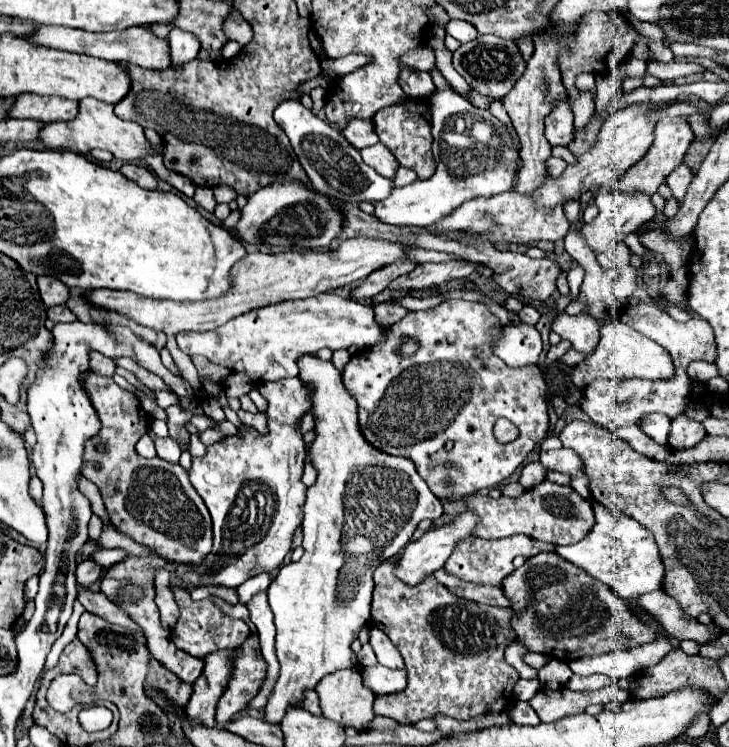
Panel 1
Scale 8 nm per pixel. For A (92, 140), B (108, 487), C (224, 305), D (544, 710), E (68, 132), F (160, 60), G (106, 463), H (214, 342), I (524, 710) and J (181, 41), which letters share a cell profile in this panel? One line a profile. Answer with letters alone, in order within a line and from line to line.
A E
B G
C
D
F
H
I
J

